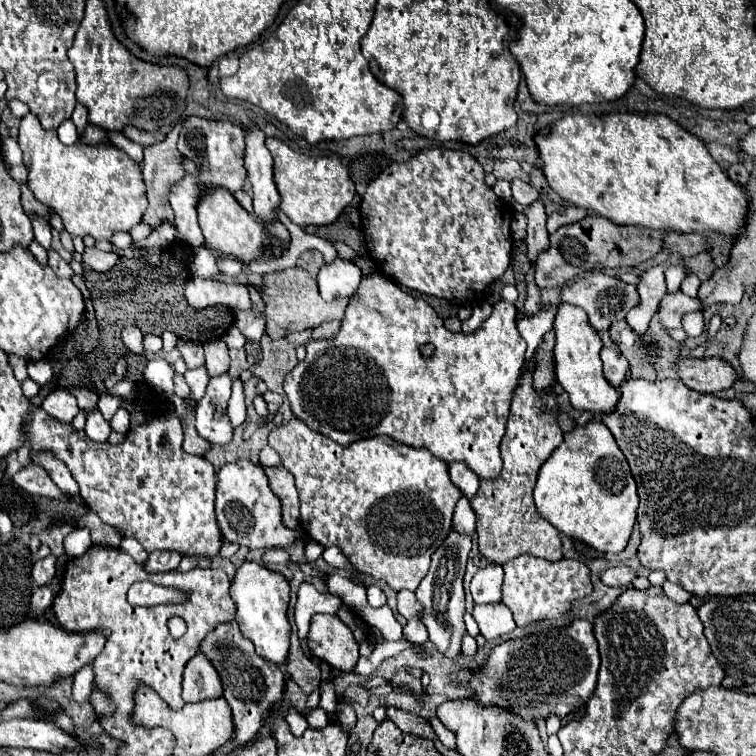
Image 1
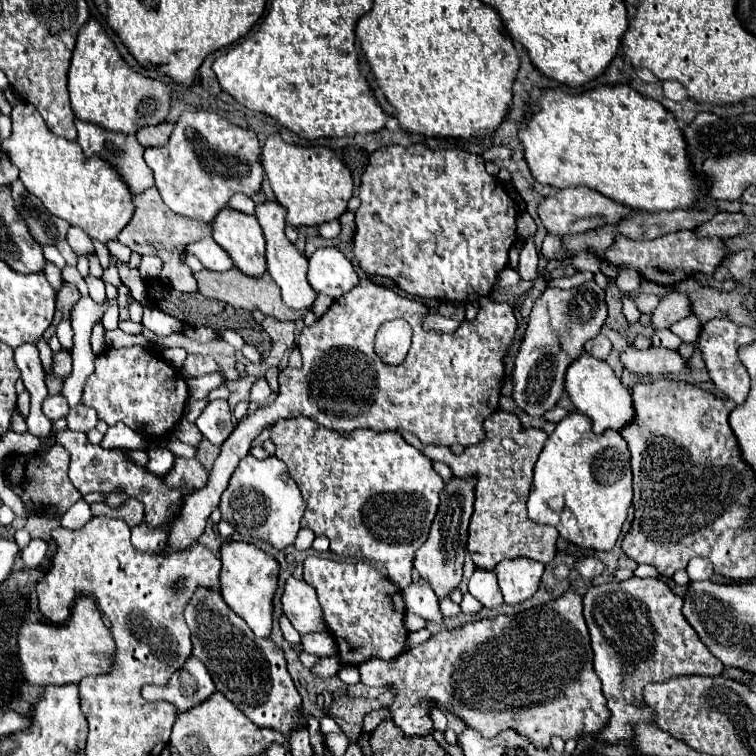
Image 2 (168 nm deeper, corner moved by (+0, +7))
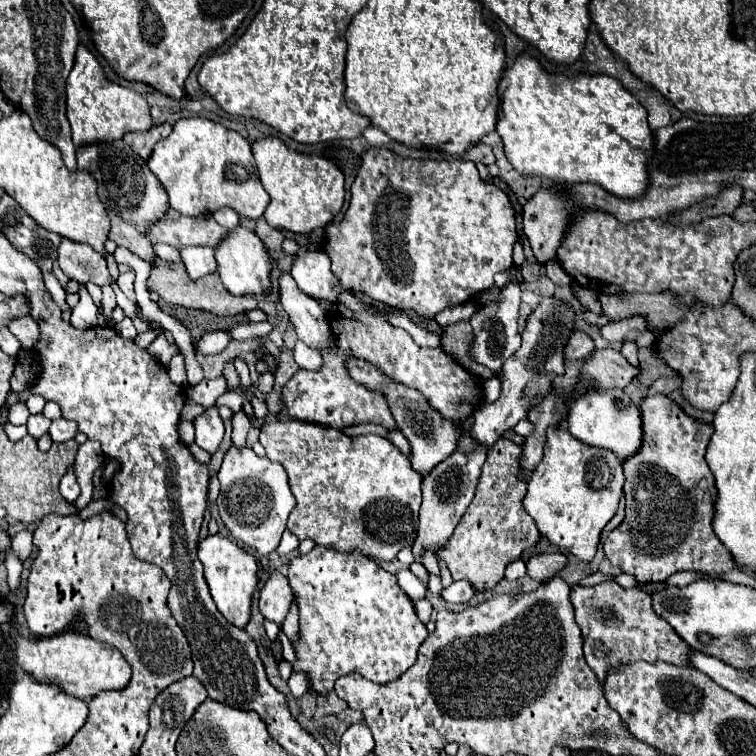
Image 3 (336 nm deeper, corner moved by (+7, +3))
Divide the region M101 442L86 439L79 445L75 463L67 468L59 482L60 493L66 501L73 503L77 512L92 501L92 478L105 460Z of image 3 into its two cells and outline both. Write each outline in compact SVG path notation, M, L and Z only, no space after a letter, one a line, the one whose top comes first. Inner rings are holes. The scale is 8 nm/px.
M86 439L84 444L79 445L75 459L76 476L81 488L80 497L73 502L77 512L88 506L92 501L93 488L92 478L95 471L102 465L105 460L101 442Z
M75 463L67 468L59 482L60 493L66 501L73 503L80 497L81 488L76 476Z

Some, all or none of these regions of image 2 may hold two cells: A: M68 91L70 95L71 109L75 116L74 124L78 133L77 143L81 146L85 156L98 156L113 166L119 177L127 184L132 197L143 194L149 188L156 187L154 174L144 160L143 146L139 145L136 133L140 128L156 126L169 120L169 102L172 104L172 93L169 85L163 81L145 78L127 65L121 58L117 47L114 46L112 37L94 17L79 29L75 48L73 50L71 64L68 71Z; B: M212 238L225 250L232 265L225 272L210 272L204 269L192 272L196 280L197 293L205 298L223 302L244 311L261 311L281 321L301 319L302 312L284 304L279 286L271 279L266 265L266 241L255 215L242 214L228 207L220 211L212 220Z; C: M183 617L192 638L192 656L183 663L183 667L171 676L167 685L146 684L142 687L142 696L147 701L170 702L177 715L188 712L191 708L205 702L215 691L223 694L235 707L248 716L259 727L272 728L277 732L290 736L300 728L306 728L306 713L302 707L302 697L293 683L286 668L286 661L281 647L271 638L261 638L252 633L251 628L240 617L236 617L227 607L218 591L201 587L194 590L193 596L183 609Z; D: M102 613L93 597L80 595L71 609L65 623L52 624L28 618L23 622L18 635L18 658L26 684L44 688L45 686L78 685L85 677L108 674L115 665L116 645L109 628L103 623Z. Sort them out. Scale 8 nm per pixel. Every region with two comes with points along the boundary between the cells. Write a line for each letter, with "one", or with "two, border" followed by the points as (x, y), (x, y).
A: two, border (75, 119), (88, 121), (105, 129), (135, 135)
B: two, border (231, 266), (250, 277), (261, 277), (265, 272)
C: two, border (192, 655), (204, 665), (216, 690)
D: one

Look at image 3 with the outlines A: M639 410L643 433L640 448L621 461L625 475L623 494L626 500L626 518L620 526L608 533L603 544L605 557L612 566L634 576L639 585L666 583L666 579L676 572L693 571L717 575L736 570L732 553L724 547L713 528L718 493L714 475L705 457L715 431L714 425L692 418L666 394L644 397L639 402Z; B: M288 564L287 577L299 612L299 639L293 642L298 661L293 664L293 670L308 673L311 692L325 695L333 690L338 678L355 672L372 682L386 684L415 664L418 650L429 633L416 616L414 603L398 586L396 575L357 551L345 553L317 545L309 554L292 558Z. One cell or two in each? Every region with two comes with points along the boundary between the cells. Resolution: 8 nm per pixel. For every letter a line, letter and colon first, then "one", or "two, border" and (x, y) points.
A: one
B: one

